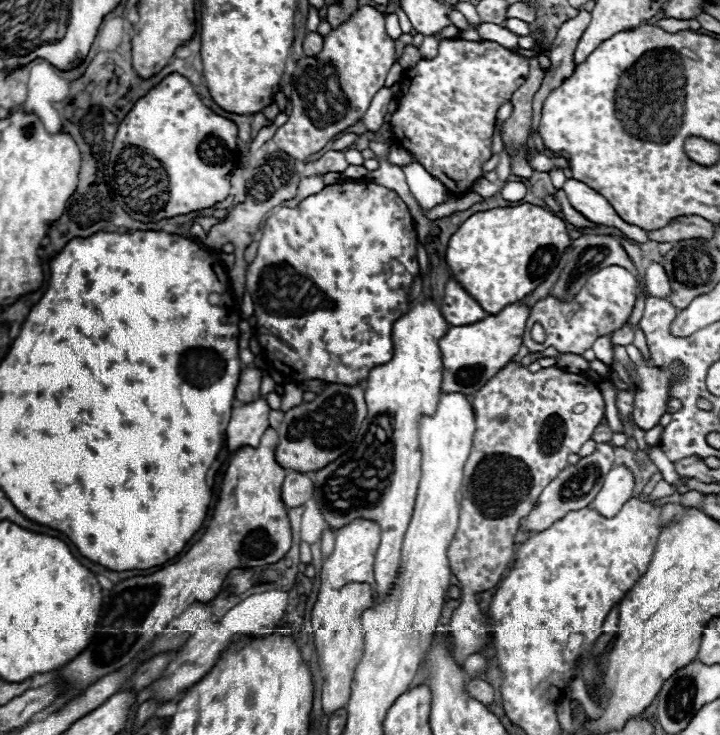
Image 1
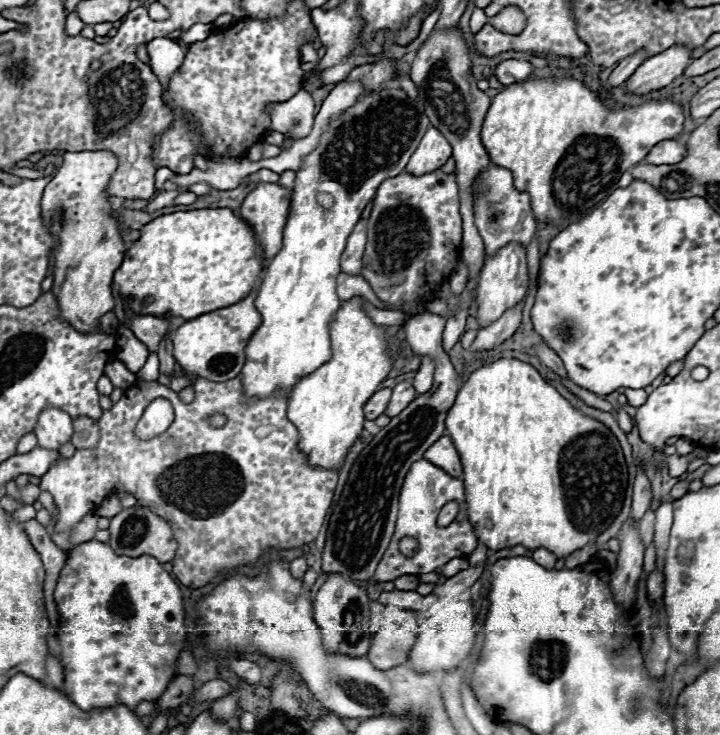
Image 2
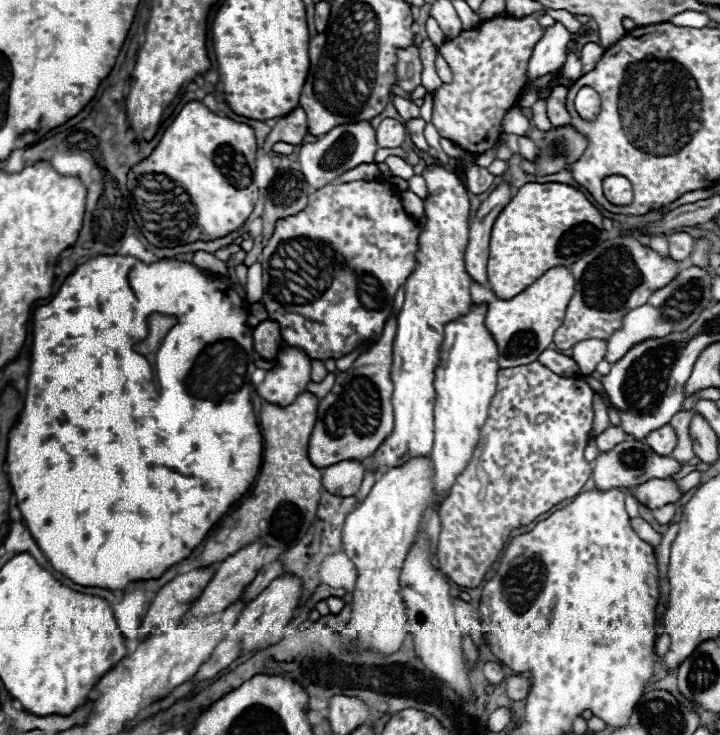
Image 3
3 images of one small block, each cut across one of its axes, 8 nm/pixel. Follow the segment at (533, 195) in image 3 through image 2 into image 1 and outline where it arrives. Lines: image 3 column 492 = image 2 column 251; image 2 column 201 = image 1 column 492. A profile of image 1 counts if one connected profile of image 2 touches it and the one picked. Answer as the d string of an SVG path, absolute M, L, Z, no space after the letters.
M520 204L476 212L452 234L446 248L446 264L456 282L492 316L508 304L530 294L554 270L570 238L564 220L552 212Z

